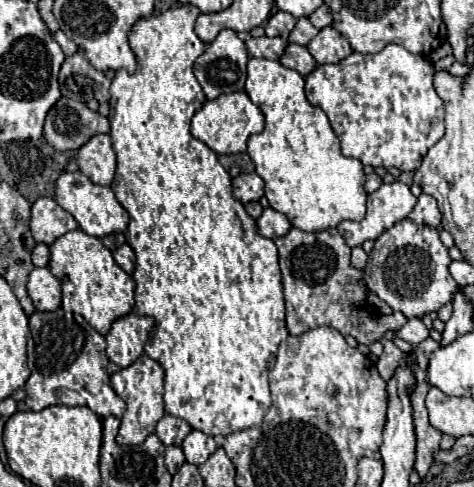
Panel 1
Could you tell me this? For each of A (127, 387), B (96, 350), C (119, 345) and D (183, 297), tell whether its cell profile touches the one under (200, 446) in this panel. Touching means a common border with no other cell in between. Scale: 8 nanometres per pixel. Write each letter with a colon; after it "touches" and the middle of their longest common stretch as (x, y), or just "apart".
A: apart
B: apart
C: apart
D: touches (205, 433)

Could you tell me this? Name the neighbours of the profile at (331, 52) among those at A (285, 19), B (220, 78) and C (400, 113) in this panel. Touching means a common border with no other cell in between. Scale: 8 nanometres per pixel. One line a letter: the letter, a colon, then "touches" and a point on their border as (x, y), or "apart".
A: apart
B: apart
C: touches (335, 62)

